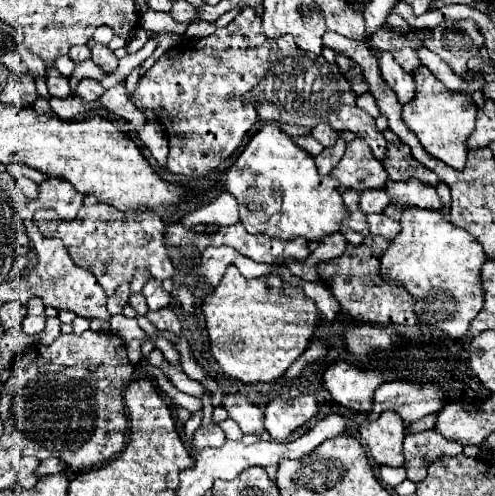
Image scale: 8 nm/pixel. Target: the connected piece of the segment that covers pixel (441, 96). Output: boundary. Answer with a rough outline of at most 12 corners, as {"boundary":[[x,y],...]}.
{"boundary":[[426,66],[412,76],[404,122],[434,158],[466,164],[478,110],[460,92],[442,92]]}

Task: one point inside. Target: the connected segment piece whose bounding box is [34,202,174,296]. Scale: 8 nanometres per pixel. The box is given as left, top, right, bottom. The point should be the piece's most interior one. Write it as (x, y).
(113, 245)

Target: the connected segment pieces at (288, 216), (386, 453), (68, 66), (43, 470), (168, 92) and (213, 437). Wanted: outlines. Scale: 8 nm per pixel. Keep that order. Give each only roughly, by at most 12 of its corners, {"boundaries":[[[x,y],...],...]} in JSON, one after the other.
{"boundaries":[[[278,124],[252,136],[226,188],[250,234],[340,230],[338,182]],[[396,412],[362,424],[376,464],[402,466],[404,422]],[[60,56],[54,68],[58,68],[66,78],[76,68],[70,56]],[[42,460],[36,474],[54,474],[66,470],[64,462]],[[244,6],[130,98],[168,170],[210,174],[252,126],[386,138],[338,66]],[[218,424],[200,426],[194,434],[198,448],[226,442]]]}

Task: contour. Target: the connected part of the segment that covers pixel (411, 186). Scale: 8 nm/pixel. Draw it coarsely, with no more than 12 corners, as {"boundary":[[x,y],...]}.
{"boundary":[[388,180],[384,214],[400,220],[402,206],[440,208],[432,186]]}

